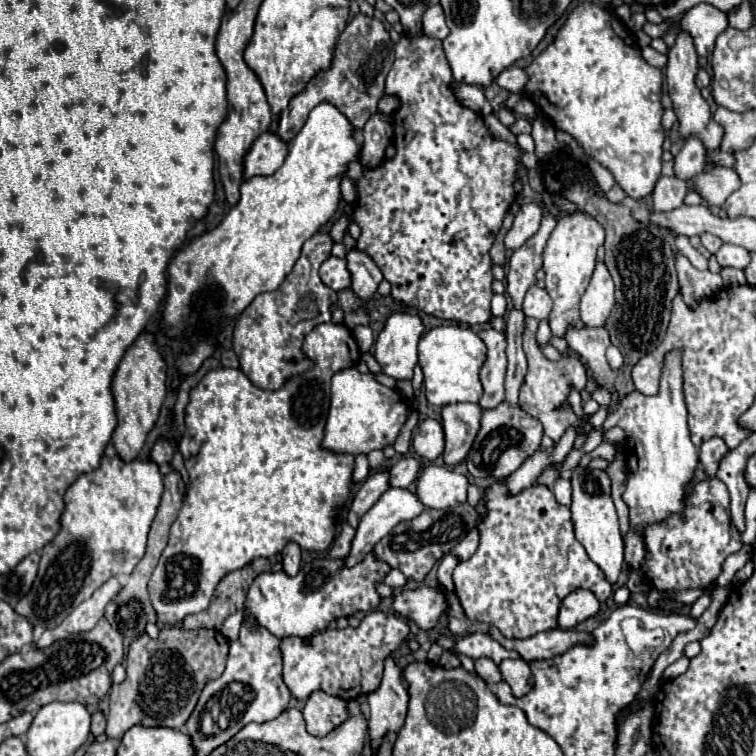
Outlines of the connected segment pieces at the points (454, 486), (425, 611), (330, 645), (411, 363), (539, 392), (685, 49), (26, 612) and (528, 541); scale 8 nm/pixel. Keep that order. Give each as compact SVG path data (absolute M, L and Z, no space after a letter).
M436 464L424 466L416 480L416 496L428 508L452 508L466 502L466 488L466 476Z
M418 586L392 596L392 610L402 612L402 618L412 620L420 630L432 630L446 612L446 594L442 586Z
M370 612L362 618L358 628L328 628L312 636L310 644L304 644L304 640L296 636L282 638L280 650L284 656L284 684L296 700L306 700L316 690L324 690L326 694L342 700L368 694L380 686L386 656L390 656L406 640L408 632L410 628L402 618L384 612Z
M396 312L386 320L384 330L380 332L378 340L376 340L376 350L374 350L374 358L378 360L378 364L382 366L382 372L390 378L398 380L412 380L414 376L414 366L418 364L418 340L424 332L422 320L418 316L412 314L404 314L404 312Z
M526 318L524 352L528 356L528 374L524 378L524 386L520 388L520 406L530 416L534 416L542 422L546 436L550 436L554 442L558 442L568 426L572 426L572 424L578 426L576 414L572 412L572 408L564 408L564 404L568 404L568 394L572 390L584 390L586 388L588 372L586 372L586 364L582 364L582 360L578 356L566 356L564 364L548 360L542 354L542 350L536 346L536 338L534 338L536 328L538 328L538 322L534 322L532 318Z
M678 32L674 46L668 50L668 64L666 64L666 82L668 82L668 92L674 104L674 112L680 122L680 134L686 136L698 136L708 150L718 148L722 142L722 126L714 124L714 118L710 114L710 108L706 100L700 96L698 86L694 84L698 72L698 54L694 52L694 42L690 40L688 32Z
M118 456L102 458L98 470L80 476L64 494L64 512L60 516L60 532L42 548L42 560L32 590L14 606L20 616L26 616L32 626L58 626L82 600L90 598L96 588L114 576L130 576L146 552L146 538L162 498L162 476L150 460L122 462Z
M504 482L492 484L486 490L488 516L480 524L480 544L470 560L462 560L454 570L454 586L466 616L474 622L494 624L506 638L530 638L538 632L558 626L558 612L562 600L578 590L586 588L604 602L612 594L612 586L604 578L602 570L588 558L584 546L574 536L574 524L570 508L556 502L554 494L546 486L532 486L518 496L504 494Z

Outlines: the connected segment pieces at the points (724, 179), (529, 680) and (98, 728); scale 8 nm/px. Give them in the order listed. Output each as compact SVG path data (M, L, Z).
M714 166L708 172L702 172L694 180L694 190L710 204L710 206L722 206L726 198L740 188L740 178L732 168L720 168Z
M522 658L504 660L500 664L500 672L502 672L504 682L510 684L514 696L524 696L532 690L534 678L532 678L532 672L530 672L530 666L526 660L522 660Z
M96 710L92 714L92 734L100 736L104 732L104 728L106 728L106 716L104 716L102 710Z

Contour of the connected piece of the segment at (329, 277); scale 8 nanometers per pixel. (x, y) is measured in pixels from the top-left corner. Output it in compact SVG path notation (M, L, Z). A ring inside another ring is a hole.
M330 256L330 258L320 266L320 278L322 278L322 282L324 282L328 288L332 288L332 290L336 290L336 292L350 288L352 276L350 276L348 264L346 264L346 258Z

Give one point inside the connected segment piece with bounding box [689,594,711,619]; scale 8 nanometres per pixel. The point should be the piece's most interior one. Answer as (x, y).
(697, 609)

